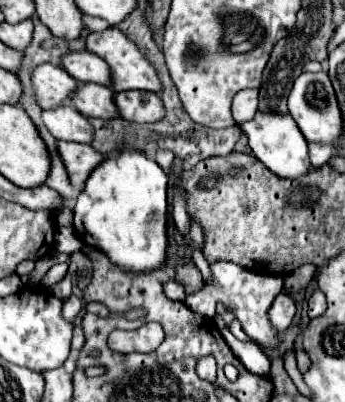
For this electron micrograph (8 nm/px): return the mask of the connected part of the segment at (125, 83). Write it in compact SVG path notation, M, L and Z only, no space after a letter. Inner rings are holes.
M108 27L100 33L90 33L86 37L86 49L98 57L102 57L110 67L110 89L114 93L126 91L126 89L142 89L142 91L154 91L160 93L162 85L156 77L154 67L148 63L148 59L140 53L140 49L116 27Z

